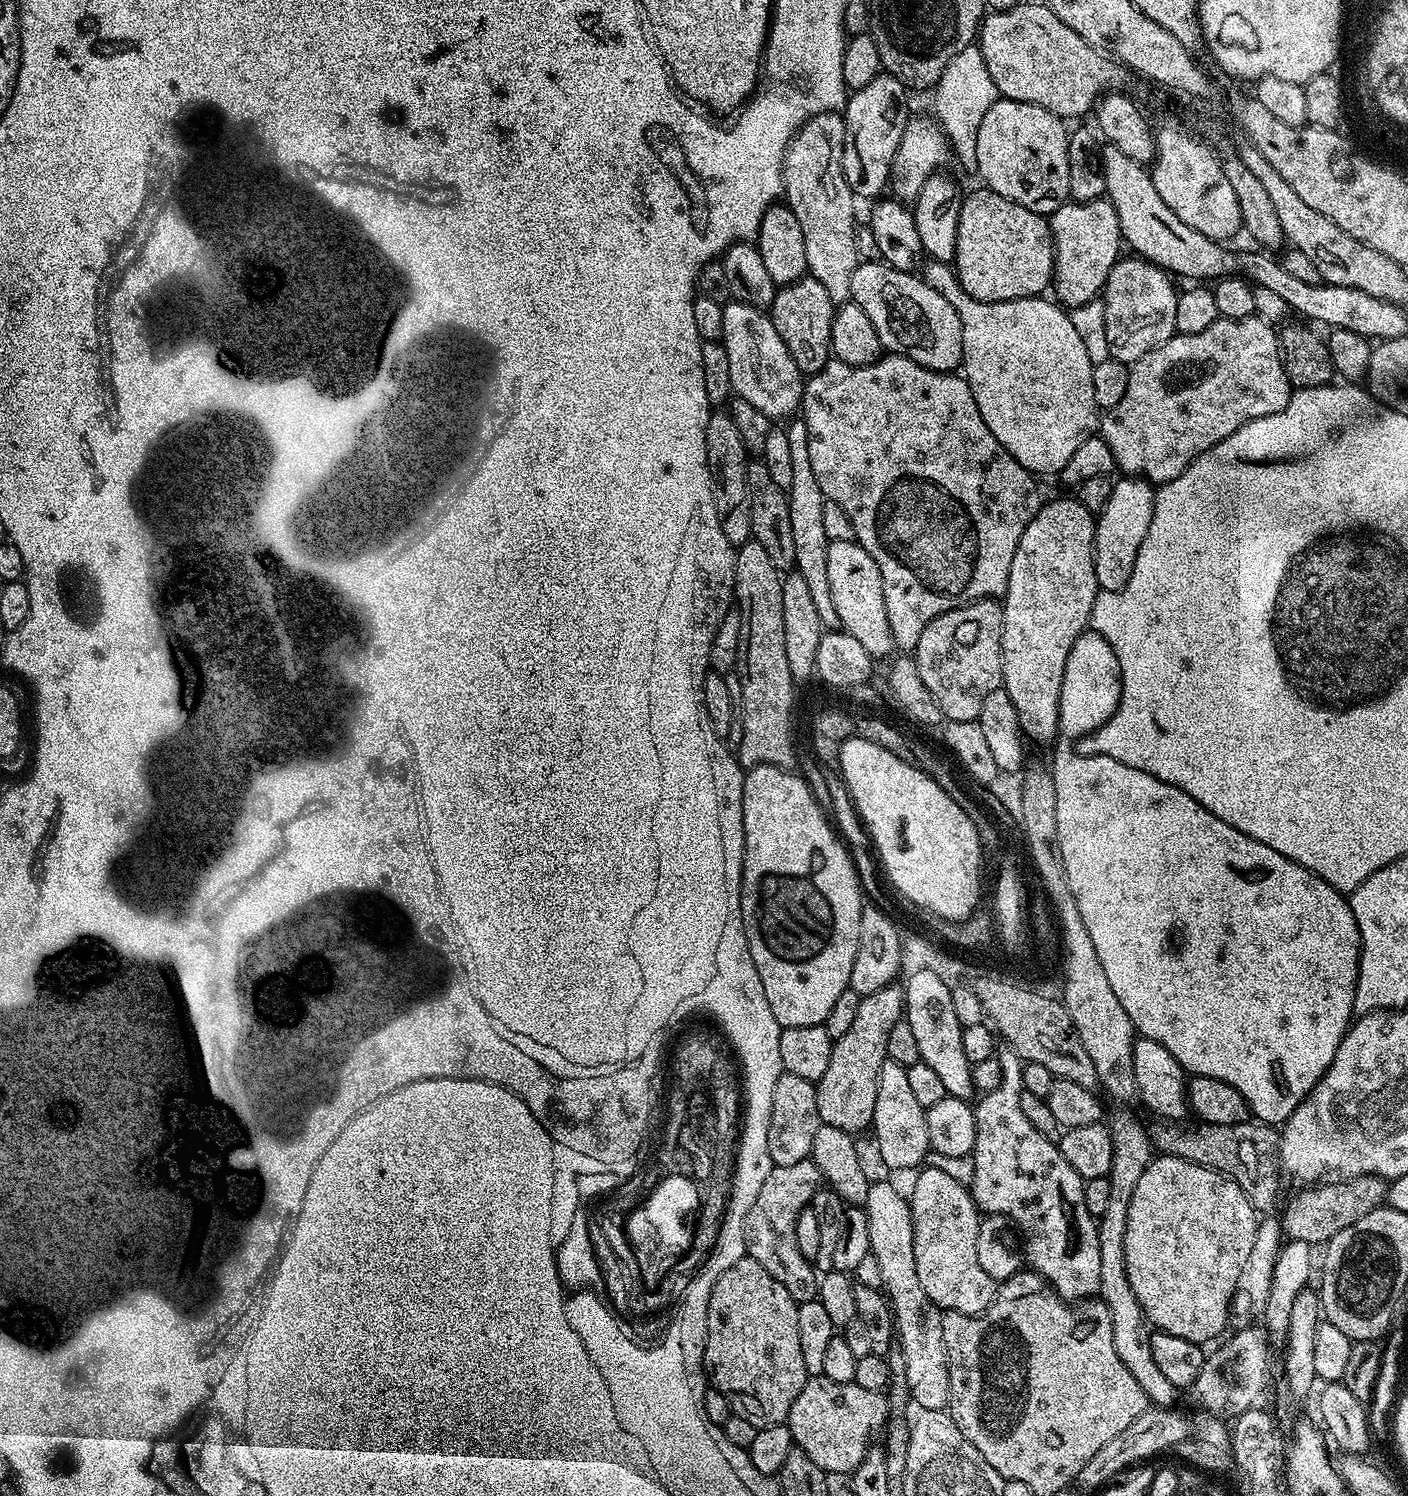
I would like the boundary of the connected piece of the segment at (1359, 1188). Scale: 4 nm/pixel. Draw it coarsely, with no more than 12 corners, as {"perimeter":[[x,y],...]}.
{"perimeter":[[1381,1176],[1301,1187],[1283,1235],[1327,1245],[1381,1207]]}

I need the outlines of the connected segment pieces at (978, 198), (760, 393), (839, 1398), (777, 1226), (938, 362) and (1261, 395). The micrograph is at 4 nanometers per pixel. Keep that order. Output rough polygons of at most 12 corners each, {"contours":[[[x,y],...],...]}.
{"contours":[[[983,186],[954,271],[982,302],[1047,293],[1051,223]],[[724,304],[732,390],[773,422],[805,377],[765,309]],[[809,1376],[786,1423],[823,1472],[851,1474],[885,1431],[884,1392]],[[810,1158],[773,1166],[744,1219],[747,1255],[796,1299],[818,1272],[794,1226],[822,1187]],[[861,262],[850,300],[881,349],[964,362],[958,310],[919,275]],[[1257,315],[1130,365],[1098,435],[1125,477],[1178,478],[1294,391]]]}

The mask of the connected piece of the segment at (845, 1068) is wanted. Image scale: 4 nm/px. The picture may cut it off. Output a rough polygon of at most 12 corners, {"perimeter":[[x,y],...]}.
{"perimeter":[[905,989],[860,997],[816,1084],[821,1124],[860,1134]]}

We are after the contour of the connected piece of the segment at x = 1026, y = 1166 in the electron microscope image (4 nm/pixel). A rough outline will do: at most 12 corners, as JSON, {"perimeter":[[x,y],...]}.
{"perimeter":[[1024,1064],[974,1104],[972,1198],[1063,1300],[1100,1291],[1085,1180],[1030,1126]]}

